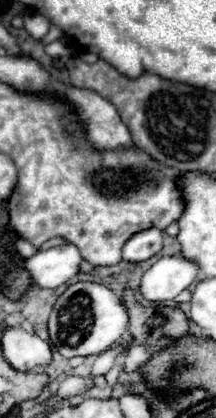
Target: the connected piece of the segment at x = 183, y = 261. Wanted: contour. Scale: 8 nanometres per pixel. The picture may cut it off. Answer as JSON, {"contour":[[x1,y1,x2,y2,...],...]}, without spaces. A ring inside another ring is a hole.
{"contour":[[182,255,160,257,142,277,140,293,148,303,172,301,178,293,188,289,200,267]]}

